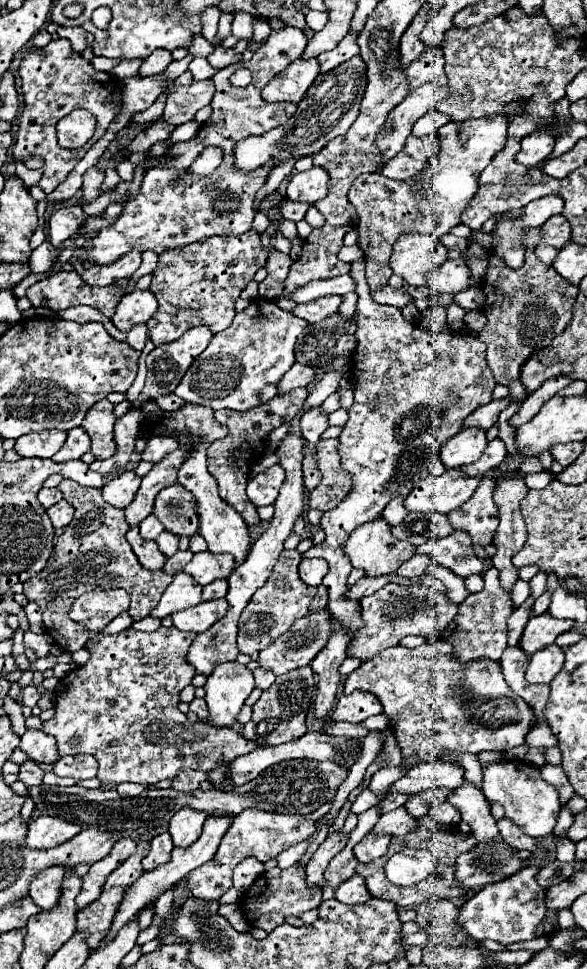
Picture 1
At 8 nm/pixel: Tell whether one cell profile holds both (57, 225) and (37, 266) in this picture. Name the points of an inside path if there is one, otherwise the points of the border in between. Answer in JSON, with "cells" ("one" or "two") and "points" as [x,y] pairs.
{"cells":"two","points":[[48,239],[52,243],[52,246],[55,247],[61,246],[63,243],[65,243],[65,241],[76,239]]}

